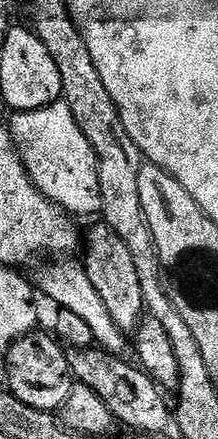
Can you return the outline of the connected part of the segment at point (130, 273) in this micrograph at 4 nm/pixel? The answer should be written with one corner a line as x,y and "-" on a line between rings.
105,223
93,228
85,239
86,241
88,239
87,261
85,260
88,279
93,283
99,298
105,303
109,315
115,321
115,326
123,330
124,334
134,334
135,326
145,313
140,266
135,264
129,247
121,238
114,235
110,226

